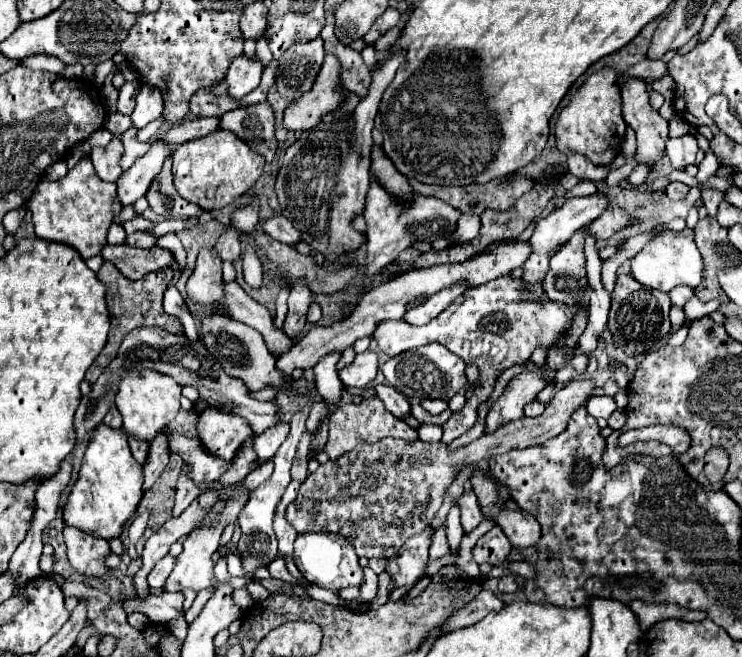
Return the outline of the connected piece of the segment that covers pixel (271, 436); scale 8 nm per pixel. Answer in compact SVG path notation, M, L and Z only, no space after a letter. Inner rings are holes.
M284 420L284 422L280 422L280 424L272 426L270 430L266 430L264 434L256 436L256 438L254 438L254 452L258 454L258 460L262 460L262 462L272 460L274 454L276 454L276 450L278 450L280 444L284 442L284 438L288 436L288 430L290 430L290 426L288 426L288 422Z

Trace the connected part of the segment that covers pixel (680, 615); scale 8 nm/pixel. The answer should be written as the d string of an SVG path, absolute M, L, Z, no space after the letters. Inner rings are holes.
M634 600L630 602L632 610L636 614L640 614L640 626L642 630L652 628L652 624L664 620L664 618L676 618L676 620L686 620L686 622L696 622L696 620L704 620L706 612L692 612L688 608L676 606L676 604L646 604L642 600Z

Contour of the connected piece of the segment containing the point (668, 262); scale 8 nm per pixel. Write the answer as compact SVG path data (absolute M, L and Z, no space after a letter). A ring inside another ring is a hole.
M684 228L682 232L674 232L674 230L666 230L660 236L652 238L634 258L632 258L632 276L648 286L648 288L658 288L662 292L670 292L674 286L692 286L696 288L702 280L702 256L696 248L696 240L694 240L694 230L692 228Z

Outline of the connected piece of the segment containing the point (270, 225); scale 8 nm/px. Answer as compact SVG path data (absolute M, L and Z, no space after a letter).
M272 216L264 222L264 230L268 236L276 238L278 242L284 242L284 244L298 244L302 240L302 234L290 224L290 220L286 216Z

